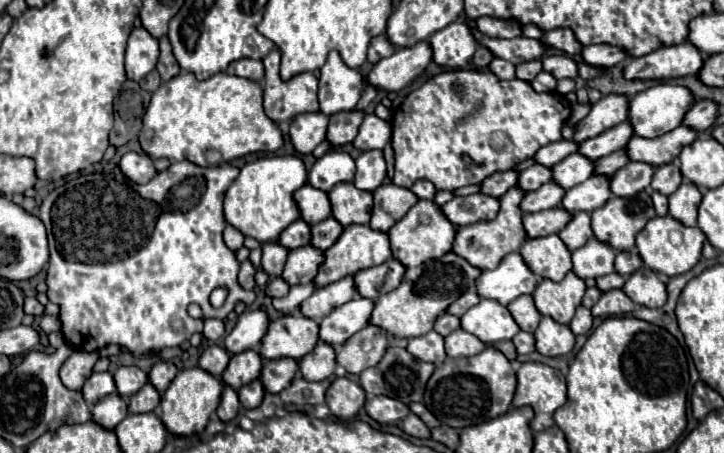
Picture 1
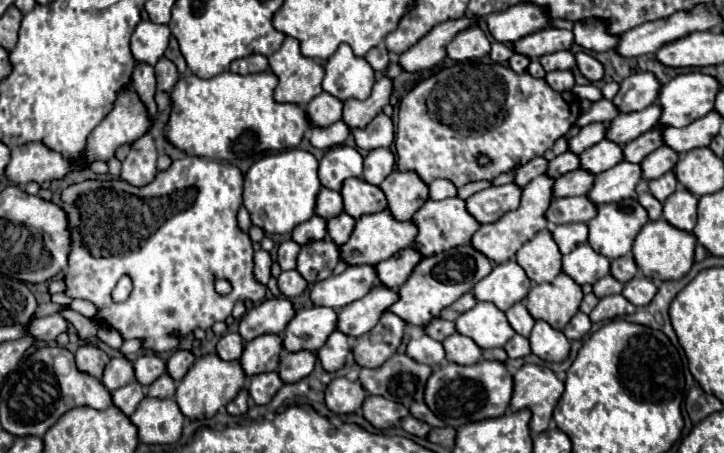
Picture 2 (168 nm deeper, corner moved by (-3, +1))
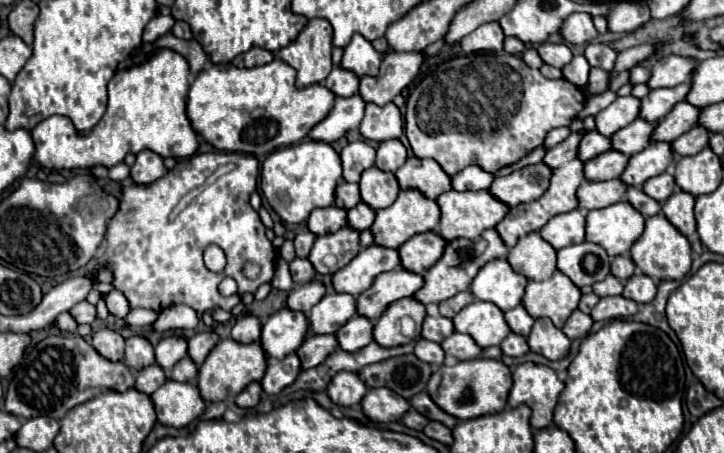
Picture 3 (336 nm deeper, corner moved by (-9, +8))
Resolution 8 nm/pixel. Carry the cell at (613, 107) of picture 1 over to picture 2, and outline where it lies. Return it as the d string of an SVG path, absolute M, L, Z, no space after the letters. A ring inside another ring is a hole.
M636 73L620 83L620 91L612 99L620 113L634 113L650 107L656 101L660 85L652 73Z

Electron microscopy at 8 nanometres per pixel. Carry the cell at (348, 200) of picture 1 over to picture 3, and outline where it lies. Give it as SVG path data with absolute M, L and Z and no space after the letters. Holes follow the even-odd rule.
M372 166L362 172L360 194L362 194L362 202L366 202L374 210L380 210L380 208L388 208L398 198L400 184L392 172L384 172Z

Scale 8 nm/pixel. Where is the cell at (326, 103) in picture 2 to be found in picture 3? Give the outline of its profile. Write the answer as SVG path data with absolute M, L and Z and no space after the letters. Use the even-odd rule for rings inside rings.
M334 66L328 78L324 80L324 86L330 88L336 96L346 96L346 94L356 94L358 92L360 78L342 66Z

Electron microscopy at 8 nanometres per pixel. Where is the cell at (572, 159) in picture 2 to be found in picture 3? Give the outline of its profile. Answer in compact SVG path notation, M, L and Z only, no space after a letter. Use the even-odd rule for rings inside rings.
M592 130L592 132L588 132L588 134L582 138L580 150L578 150L578 158L582 158L584 162L588 162L588 160L592 160L594 156L598 156L598 154L610 150L610 148L612 148L610 136L604 136L604 134L600 134L598 130Z

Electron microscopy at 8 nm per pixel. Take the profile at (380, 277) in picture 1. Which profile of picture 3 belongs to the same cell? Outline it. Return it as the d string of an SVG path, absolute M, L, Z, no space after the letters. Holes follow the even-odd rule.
M422 232L404 242L398 252L406 270L424 274L432 264L440 260L446 248L446 240L438 232Z

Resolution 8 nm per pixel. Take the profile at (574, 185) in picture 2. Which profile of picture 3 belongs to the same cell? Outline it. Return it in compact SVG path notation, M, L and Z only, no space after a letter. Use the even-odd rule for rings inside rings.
M608 150L606 154L600 154L598 158L592 158L586 162L586 178L588 180L610 180L610 178L620 178L626 164L628 164L628 154L622 154L618 150Z

